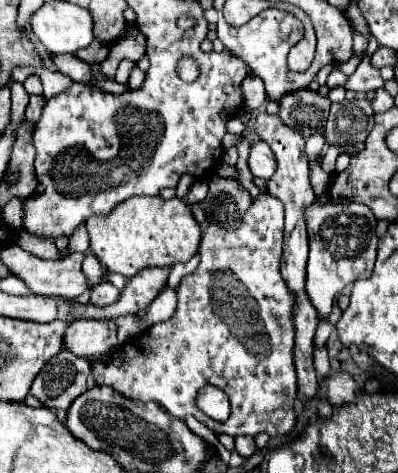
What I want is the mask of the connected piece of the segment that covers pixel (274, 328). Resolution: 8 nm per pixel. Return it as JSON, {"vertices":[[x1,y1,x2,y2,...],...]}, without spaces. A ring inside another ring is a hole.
{"vertices":[[265,191,253,201,253,205,243,215,239,229,233,233,225,233,221,227,209,225,199,245,201,265,191,275,183,277,175,289,177,309,173,317,149,327,139,339,121,345,115,355,95,359,91,363,95,385,107,385,127,399,155,401,163,405,175,419,193,415,211,431,227,433,231,437,253,437,259,433,277,437,289,433,295,425,293,405,297,397,297,379,293,369,295,365,291,363,291,295,287,295,287,285,279,273,281,241,283,205],[207,383,221,387,231,399,231,415,225,423,213,421,195,405,197,391]]}

